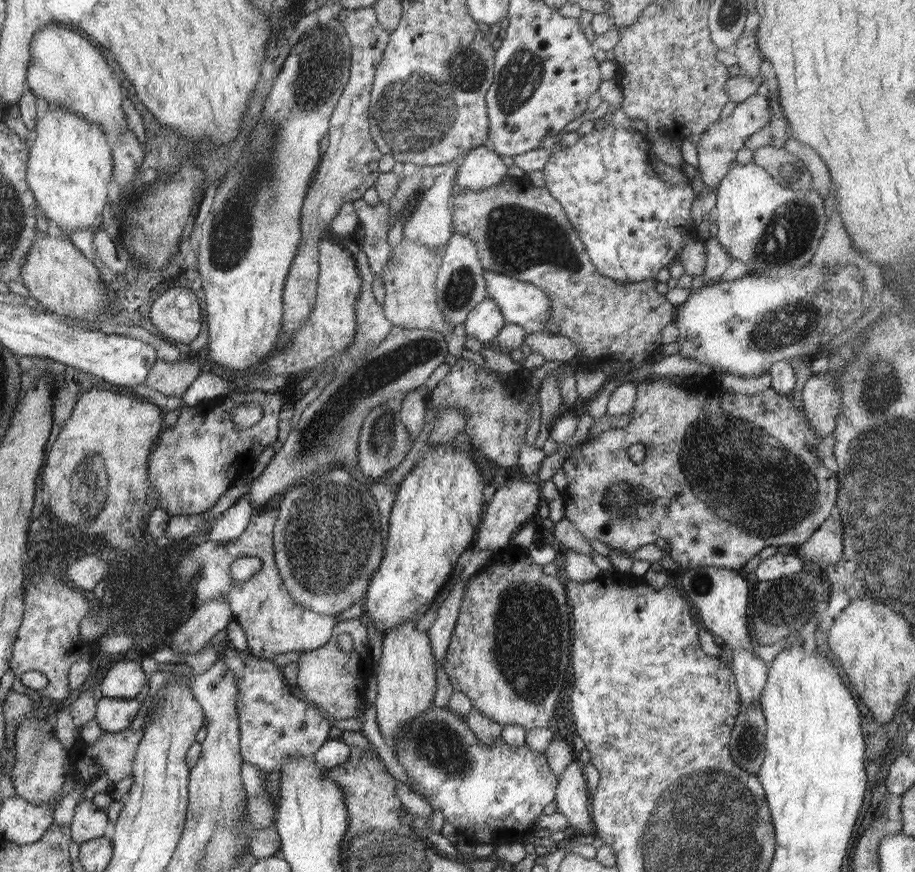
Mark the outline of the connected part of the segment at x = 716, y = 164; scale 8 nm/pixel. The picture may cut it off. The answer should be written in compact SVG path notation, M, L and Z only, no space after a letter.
M761 95L750 96L742 103L736 104L730 115L716 121L706 132L701 136L701 140L696 144L697 153L699 156L699 166L702 182L707 188L718 188L720 181L726 176L730 170L730 163L735 160L737 150L744 146L744 141L748 136L766 128L769 123L768 114L769 100Z

